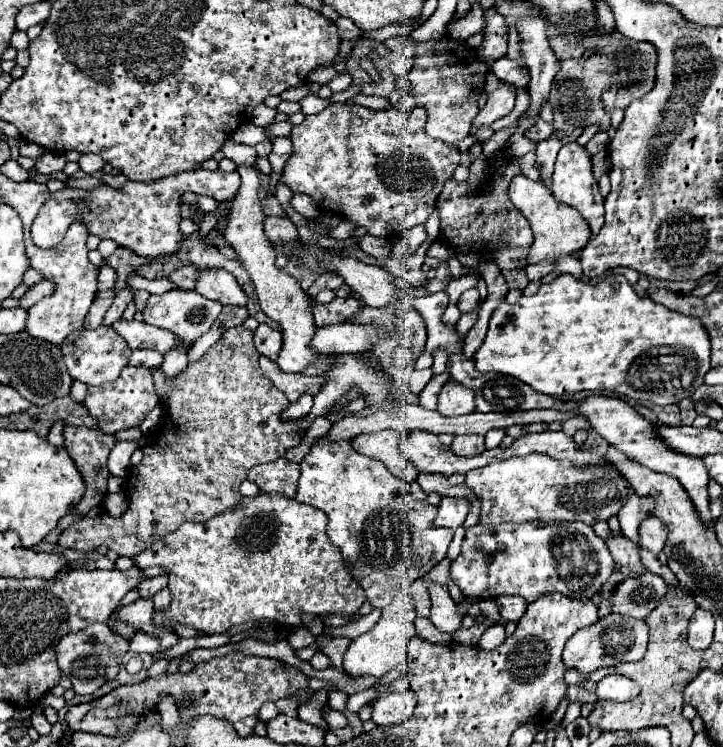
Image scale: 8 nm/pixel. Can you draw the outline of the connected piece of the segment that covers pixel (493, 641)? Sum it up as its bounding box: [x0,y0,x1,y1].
[478,624,506,650]

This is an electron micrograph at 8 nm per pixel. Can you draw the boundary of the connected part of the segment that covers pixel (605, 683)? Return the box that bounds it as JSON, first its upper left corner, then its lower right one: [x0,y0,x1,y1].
[596,674,638,702]

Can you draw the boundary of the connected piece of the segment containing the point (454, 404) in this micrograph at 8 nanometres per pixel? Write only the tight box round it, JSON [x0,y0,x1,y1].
[438,380,476,416]

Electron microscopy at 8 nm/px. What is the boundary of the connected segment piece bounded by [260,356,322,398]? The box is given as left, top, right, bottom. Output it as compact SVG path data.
M260 356L260 368L286 394L286 398L300 398L304 392L316 394L322 386L322 376L286 374L276 366L276 362L272 362L270 358L264 358L264 356Z

